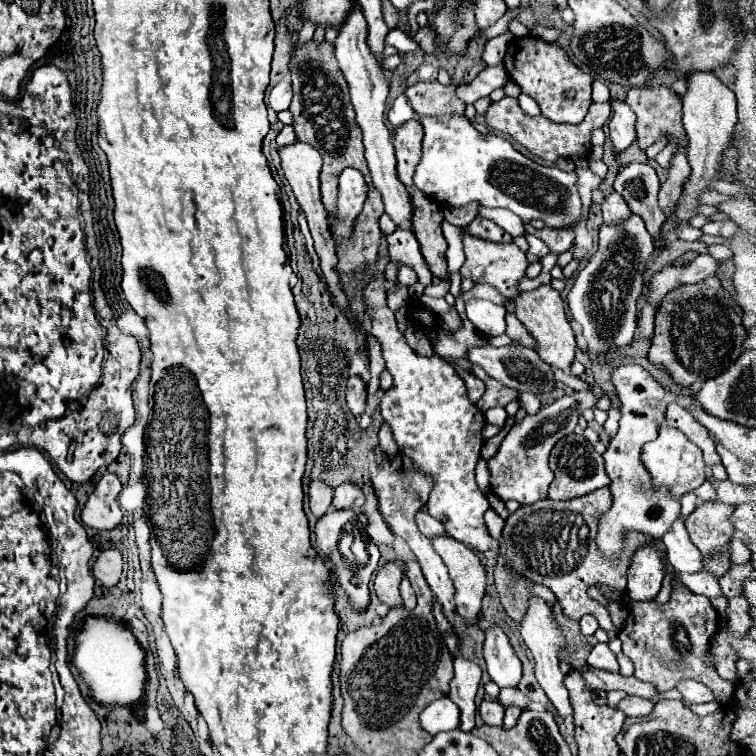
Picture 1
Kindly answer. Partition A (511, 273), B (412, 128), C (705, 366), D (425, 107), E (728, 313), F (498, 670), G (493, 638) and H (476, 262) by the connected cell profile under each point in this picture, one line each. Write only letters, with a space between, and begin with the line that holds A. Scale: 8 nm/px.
A H
B
C E
D
F G

